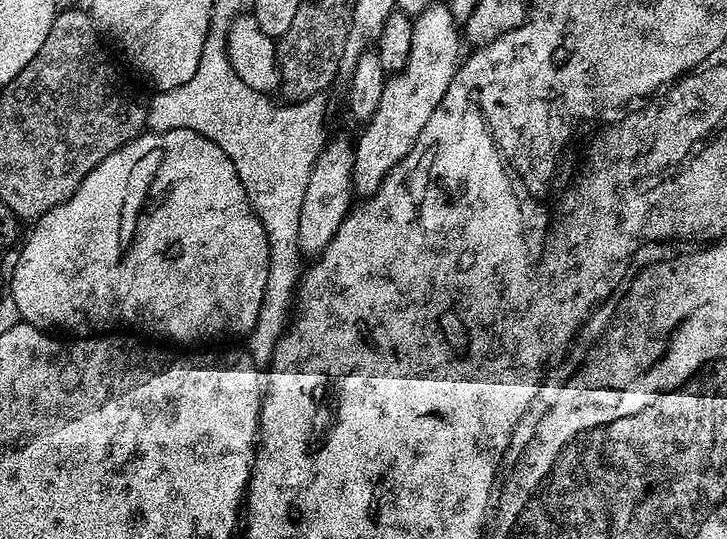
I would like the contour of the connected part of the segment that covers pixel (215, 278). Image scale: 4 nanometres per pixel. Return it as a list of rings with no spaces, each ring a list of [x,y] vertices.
[[[129,146],[120,148],[114,154],[110,154],[110,158],[106,158],[98,166],[94,166],[94,170],[90,174],[86,174],[86,178],[78,186],[78,190],[74,190],[74,194],[65,204],[59,204],[56,208],[50,209],[45,216],[41,216],[39,220],[31,225],[32,233],[28,236],[28,241],[24,245],[21,243],[20,257],[16,260],[16,265],[12,268],[12,292],[10,299],[14,302],[14,306],[18,306],[18,314],[21,321],[26,324],[35,324],[36,327],[45,330],[56,330],[52,328],[61,328],[64,332],[72,332],[68,334],[92,334],[97,330],[116,330],[121,324],[121,329],[132,330],[128,328],[141,328],[144,332],[149,332],[152,337],[160,342],[167,342],[172,346],[180,346],[176,344],[196,344],[199,340],[212,340],[215,336],[241,336],[247,337],[251,333],[252,327],[258,322],[258,310],[262,306],[262,294],[266,290],[266,274],[270,266],[270,246],[266,238],[266,230],[262,226],[262,222],[257,218],[255,212],[252,211],[246,190],[242,186],[242,182],[238,178],[238,174],[234,170],[234,162],[230,162],[230,158],[226,158],[226,154],[222,149],[215,146],[203,146],[204,148],[136,148],[137,146]]]

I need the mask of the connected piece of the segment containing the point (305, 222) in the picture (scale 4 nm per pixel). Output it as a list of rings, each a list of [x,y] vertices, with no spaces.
[[[340,136],[337,140],[329,139],[324,147],[320,149],[318,158],[314,162],[314,166],[310,170],[310,178],[306,182],[306,198],[302,198],[302,215],[298,217],[298,242],[300,243],[301,253],[319,254],[323,252],[326,245],[330,242],[330,238],[334,236],[338,230],[338,226],[343,222],[344,217],[350,211],[350,203],[353,194],[352,186],[352,167],[354,166],[354,158],[356,150],[353,141],[347,140],[346,137]]]

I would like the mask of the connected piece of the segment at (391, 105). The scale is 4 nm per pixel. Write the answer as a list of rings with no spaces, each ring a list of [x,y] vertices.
[[[431,3],[415,15],[406,66],[385,81],[374,117],[367,123],[370,128],[423,128],[446,94],[462,62],[462,38],[452,10],[442,4]]]

